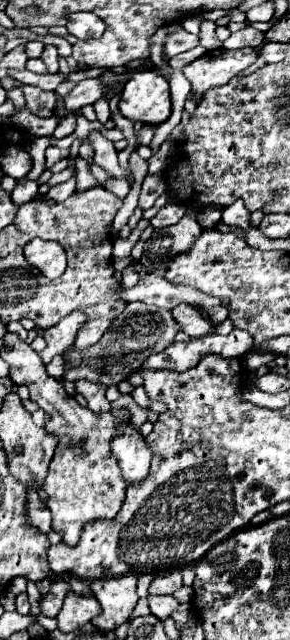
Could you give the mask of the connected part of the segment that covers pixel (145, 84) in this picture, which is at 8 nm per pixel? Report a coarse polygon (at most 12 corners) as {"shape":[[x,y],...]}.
{"shape":[[137,71],[119,111],[159,125],[171,115],[169,81]]}

